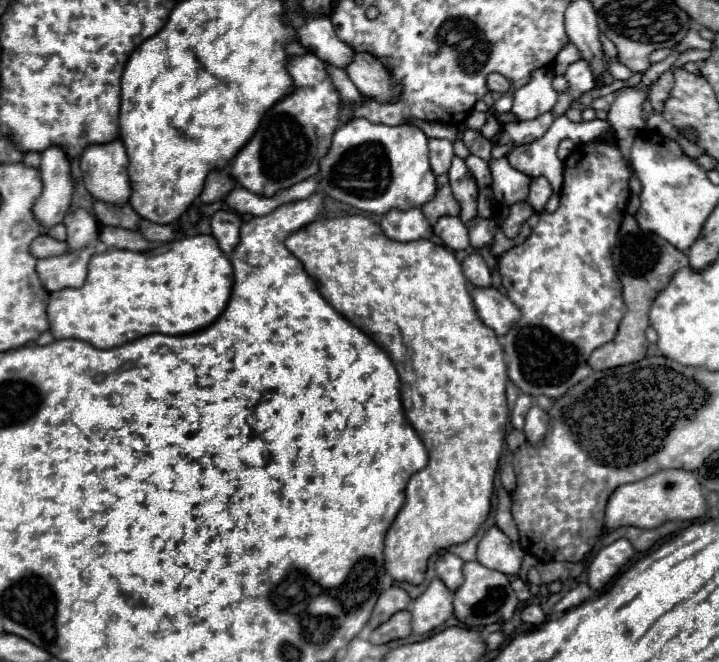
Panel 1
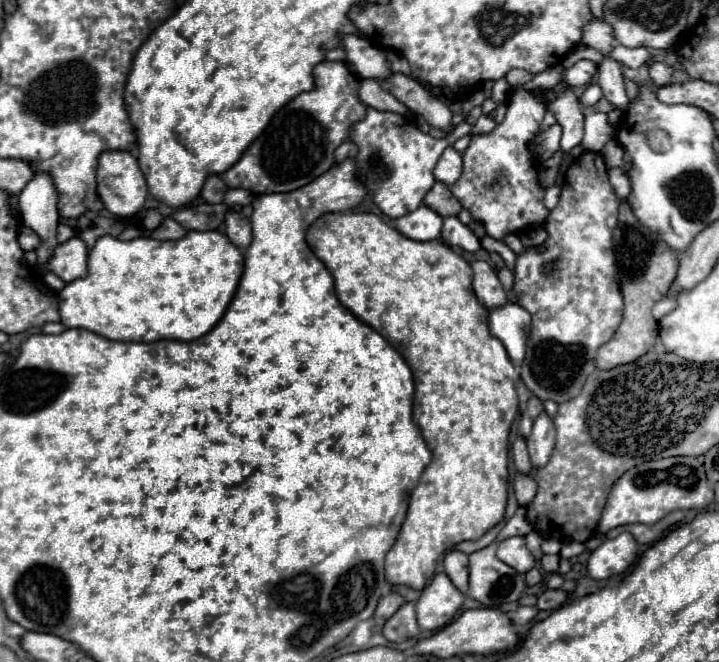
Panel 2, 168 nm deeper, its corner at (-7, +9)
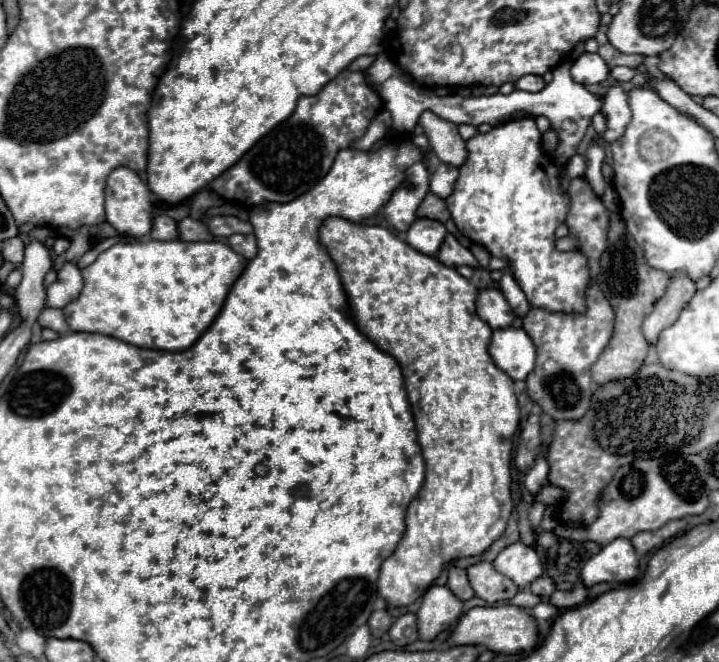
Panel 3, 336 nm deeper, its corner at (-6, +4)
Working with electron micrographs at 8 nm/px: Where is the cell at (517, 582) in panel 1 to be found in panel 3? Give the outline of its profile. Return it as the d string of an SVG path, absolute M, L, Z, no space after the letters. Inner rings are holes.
M541 576L541 578L537 578L537 580L529 586L529 590L531 590L533 594L537 594L537 596L551 596L551 594L557 590L557 586L555 586L555 580L553 580L553 578Z

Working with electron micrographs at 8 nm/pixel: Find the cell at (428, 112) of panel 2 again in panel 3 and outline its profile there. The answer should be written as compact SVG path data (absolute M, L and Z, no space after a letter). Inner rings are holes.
M429 110L421 114L419 124L425 130L431 152L443 164L453 164L455 168L459 168L467 160L469 152L465 148L465 140L457 132L457 124L441 120L437 114L433 114Z

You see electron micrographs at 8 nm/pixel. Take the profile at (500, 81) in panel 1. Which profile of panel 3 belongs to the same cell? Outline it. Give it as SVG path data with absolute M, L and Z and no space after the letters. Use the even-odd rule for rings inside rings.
M523 76L515 82L515 88L525 92L539 92L541 88L545 88L545 82L541 76Z

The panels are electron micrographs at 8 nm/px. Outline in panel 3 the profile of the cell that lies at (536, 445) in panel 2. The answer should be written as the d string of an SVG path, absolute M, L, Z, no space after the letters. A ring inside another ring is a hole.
M541 450L539 458L535 460L535 466L525 474L525 488L535 496L543 488L543 484L547 484L547 474L549 474L549 466L545 458L545 450Z

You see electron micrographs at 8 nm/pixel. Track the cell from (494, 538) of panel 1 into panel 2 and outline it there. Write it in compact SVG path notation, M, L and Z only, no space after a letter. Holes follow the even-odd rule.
M508 537L508 539L500 541L496 555L500 561L514 567L518 573L526 573L536 565L534 557L528 555L528 547L524 543L524 537Z

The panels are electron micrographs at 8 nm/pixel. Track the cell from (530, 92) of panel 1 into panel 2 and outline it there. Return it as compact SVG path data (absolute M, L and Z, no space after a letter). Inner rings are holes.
M526 89L514 91L508 103L506 119L492 133L474 135L462 155L464 173L452 185L452 193L476 221L484 223L486 233L494 239L540 225L550 213L542 203L544 189L538 185L538 165L528 151L528 141L532 141L540 131L548 103L554 99L554 91L546 91L542 95L534 95Z

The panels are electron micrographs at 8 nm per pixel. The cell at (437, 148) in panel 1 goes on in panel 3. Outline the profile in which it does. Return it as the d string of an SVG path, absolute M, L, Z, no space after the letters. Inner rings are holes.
M439 164L431 176L431 192L445 200L453 192L457 176L459 176L459 170L455 166Z

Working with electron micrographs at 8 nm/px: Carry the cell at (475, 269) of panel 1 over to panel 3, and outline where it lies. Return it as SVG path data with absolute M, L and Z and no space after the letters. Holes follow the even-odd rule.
M495 288L479 292L477 314L493 330L497 330L497 328L509 328L513 324L513 318L515 318L511 306L505 300L505 296L499 290L495 290Z

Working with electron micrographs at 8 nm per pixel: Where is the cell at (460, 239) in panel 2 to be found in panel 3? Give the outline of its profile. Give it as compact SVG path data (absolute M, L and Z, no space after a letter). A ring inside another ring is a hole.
M447 234L439 254L437 254L437 260L441 260L441 264L445 266L451 266L451 268L457 268L457 266L471 266L471 268L477 268L479 262L475 260L475 256L463 248L451 234Z

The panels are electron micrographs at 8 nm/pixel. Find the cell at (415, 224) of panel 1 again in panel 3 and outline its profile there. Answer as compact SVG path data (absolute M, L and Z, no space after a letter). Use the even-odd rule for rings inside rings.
M419 218L407 232L407 244L427 256L437 256L437 248L441 248L441 240L445 240L445 236L447 228L441 222Z

